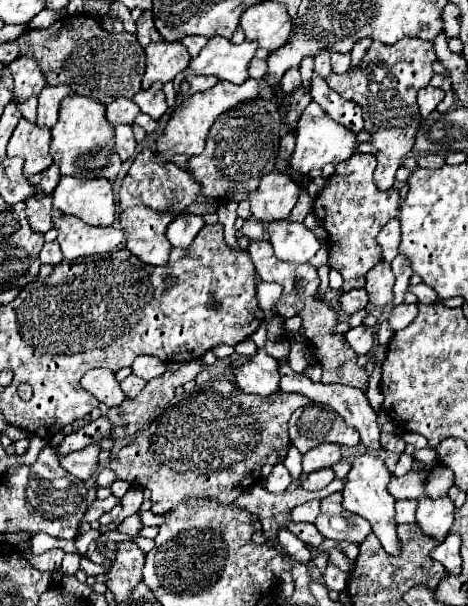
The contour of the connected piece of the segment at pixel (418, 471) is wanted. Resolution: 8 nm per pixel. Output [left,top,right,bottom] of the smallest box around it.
[390,460,428,500]

